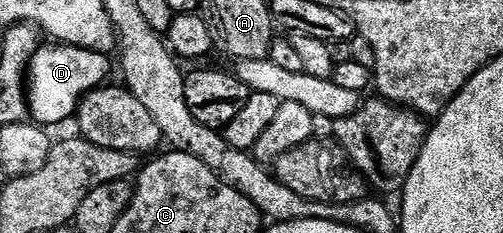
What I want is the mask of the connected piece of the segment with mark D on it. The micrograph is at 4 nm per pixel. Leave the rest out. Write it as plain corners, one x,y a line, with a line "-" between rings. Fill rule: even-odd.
73,45
43,46
33,56
27,73
30,117
42,127
52,128
76,115
83,97
102,87
111,72
111,59
104,52

